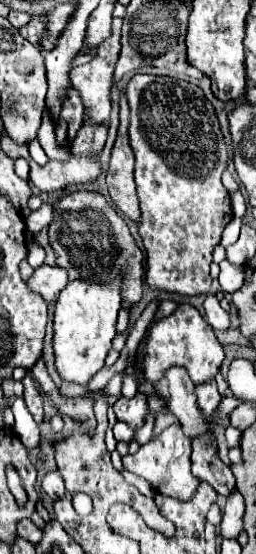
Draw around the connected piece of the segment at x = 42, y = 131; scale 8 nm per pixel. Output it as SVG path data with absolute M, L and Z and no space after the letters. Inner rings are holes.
M44 108L44 116L42 116L42 128L38 128L38 142L50 160L52 158L54 160L62 160L62 158L66 160L70 156L68 150L58 148L56 136L54 136L54 124L50 124L50 116L46 116L46 108Z

